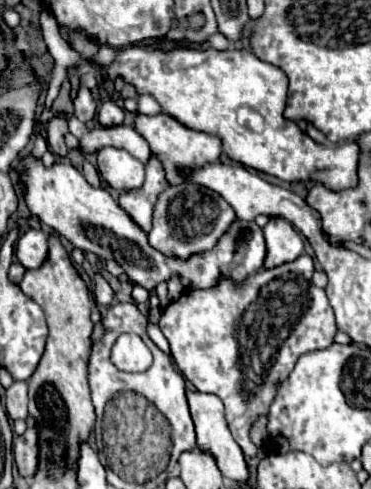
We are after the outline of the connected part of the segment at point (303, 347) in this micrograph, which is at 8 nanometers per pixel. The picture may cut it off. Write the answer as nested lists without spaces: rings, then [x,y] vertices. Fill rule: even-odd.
[[[300,255],[296,261],[258,271],[256,275],[248,277],[242,287],[234,287],[230,281],[222,279],[220,285],[212,289],[188,289],[178,301],[172,301],[164,309],[158,323],[170,343],[172,357],[184,379],[190,381],[198,391],[210,391],[222,399],[228,427],[244,455],[256,455],[256,445],[250,441],[248,431],[258,415],[268,413],[268,405],[276,395],[276,383],[290,375],[300,355],[330,347],[338,331],[334,323],[334,311],[324,289],[312,285],[312,271],[312,259],[308,255]]]

